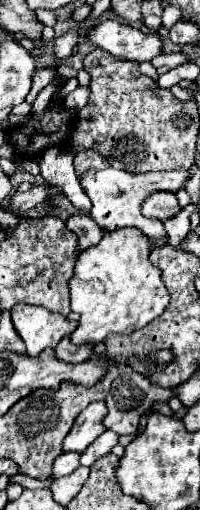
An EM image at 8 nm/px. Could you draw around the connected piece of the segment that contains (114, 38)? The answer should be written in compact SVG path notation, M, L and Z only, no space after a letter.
M116 20L100 22L100 26L88 32L88 38L122 60L146 62L162 54L162 40L156 34L146 36L138 28Z

